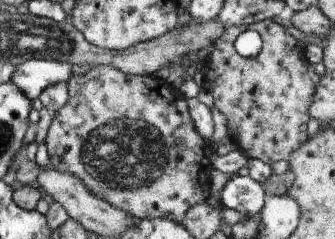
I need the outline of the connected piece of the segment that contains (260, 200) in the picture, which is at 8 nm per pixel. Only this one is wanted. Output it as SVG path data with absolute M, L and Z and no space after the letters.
M236 174L225 184L220 199L225 207L240 211L250 218L261 213L268 197L262 183L250 175Z

